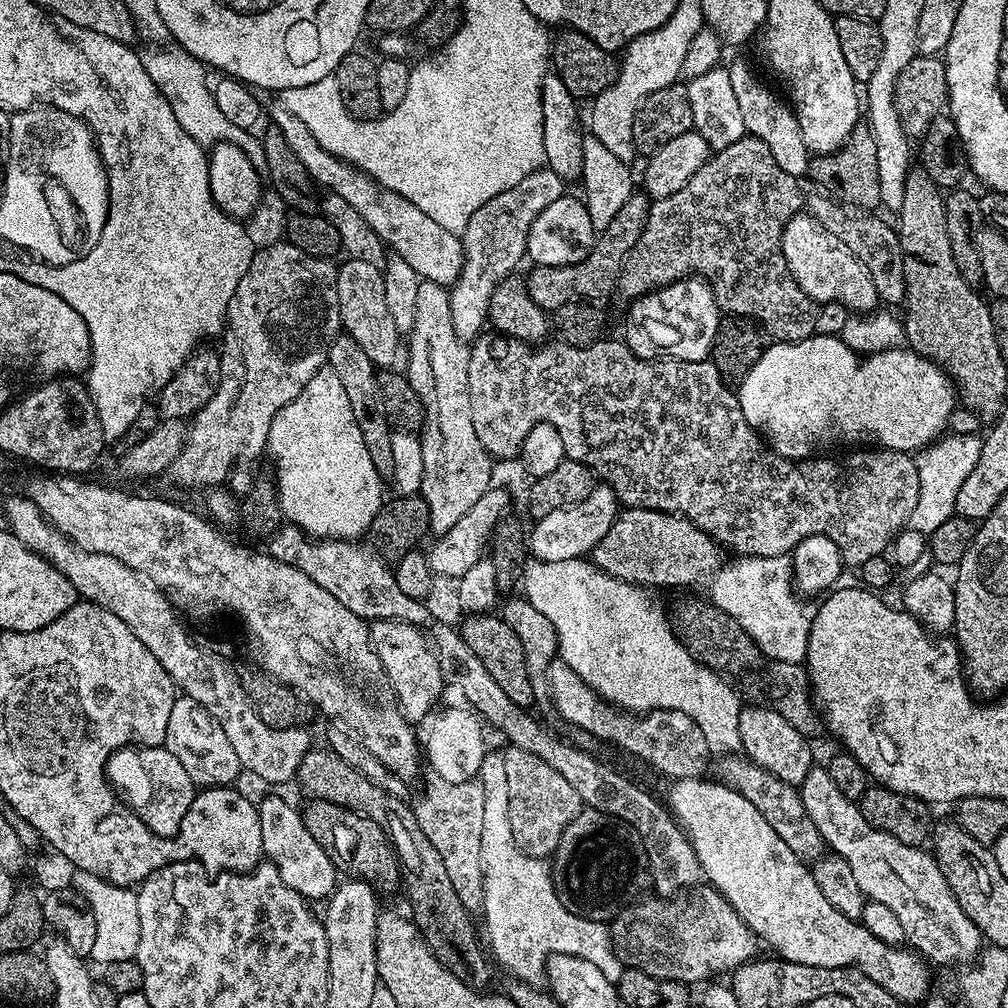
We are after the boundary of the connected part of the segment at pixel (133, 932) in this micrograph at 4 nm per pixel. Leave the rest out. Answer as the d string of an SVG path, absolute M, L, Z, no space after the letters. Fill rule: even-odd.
M77 869L71 878L72 888L86 898L91 907L91 913L94 914L95 936L93 949L91 950L91 959L97 961L100 966L110 962L128 961L135 957L138 948L139 939L139 917L136 892L133 889L119 887L117 884L106 882L98 878L89 871Z

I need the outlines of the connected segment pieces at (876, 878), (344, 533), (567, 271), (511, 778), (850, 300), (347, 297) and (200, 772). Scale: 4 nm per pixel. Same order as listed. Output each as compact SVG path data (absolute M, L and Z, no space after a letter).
M813 766L806 774L806 778L798 786L802 806L806 806L806 814L810 814L810 822L818 826L818 834L823 838L825 845L835 855L846 858L854 879L864 891L865 897L874 902L882 902L898 918L904 931L904 939L925 961L936 964L956 964L967 966L979 957L982 947L982 937L978 926L958 906L954 890L950 890L950 882L942 874L935 855L923 847L906 846L906 842L898 842L890 834L870 826L866 818L862 818L859 803L850 801L838 786L834 786L830 779L827 767Z
M321 368L316 378L302 390L302 394L294 398L294 402L278 410L270 426L266 452L269 457L272 455L272 460L276 463L274 481L281 510L295 527L307 532L309 537L326 540L356 540L356 532L367 533L372 519L379 514L385 503L386 495L380 489L382 477L374 462L370 462L366 442L362 442L362 430L358 422L354 422L350 398L346 398L346 389L331 368Z
M633 194L627 202L623 203L622 210L615 215L608 228L597 235L596 243L592 245L590 254L582 262L570 266L535 265L531 269L533 272L527 273L526 276L532 301L539 308L543 308L545 313L551 314L558 310L558 306L566 306L566 302L578 302L579 300L600 302L603 296L614 292L620 279L624 260L630 254L634 242L638 242L644 229L649 203L647 195Z
M511 746L505 747L503 754L510 789L510 826L514 830L514 842L518 842L528 856L551 857L562 834L582 810L578 794L574 786L570 786L554 766L548 766L538 758L538 754Z
M804 215L792 216L790 222L786 222L782 234L782 254L786 258L786 266L790 270L794 282L798 282L798 286L802 291L817 305L835 306L841 304L856 314L872 312L878 304L876 280L870 278L866 266L862 266L862 262L850 250L850 246L846 246L843 236L836 235L835 231L831 227L827 228L818 217Z
M345 259L343 263L336 269L336 289L343 331L354 338L358 346L362 346L363 352L370 357L370 362L377 369L384 370L395 362L399 352L401 355L402 334L394 326L394 318L390 318L390 310L386 306L383 271L365 260Z
M183 694L177 695L170 710L170 722L166 722L163 747L167 748L170 754L174 754L178 762L182 762L186 774L190 774L192 783L201 789L231 785L232 779L238 774L241 775L238 754L234 754L234 746L230 746L222 726L218 726L218 722L206 709Z

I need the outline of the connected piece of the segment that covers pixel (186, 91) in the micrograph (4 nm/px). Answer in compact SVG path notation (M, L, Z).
M179 47L160 48L153 56L145 55L143 57L146 66L146 74L154 78L154 86L158 86L160 93L170 102L174 110L174 118L178 118L178 126L190 134L198 143L211 146L214 144L236 144L241 150L248 155L250 162L257 170L263 169L264 148L258 141L252 137L251 131L239 128L222 114L218 108L218 102L214 102L212 93L212 84L208 80L209 73L205 65L195 60L188 52L181 50Z

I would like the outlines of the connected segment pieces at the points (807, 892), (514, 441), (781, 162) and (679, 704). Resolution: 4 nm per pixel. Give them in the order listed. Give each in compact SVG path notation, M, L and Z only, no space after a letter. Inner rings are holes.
M712 778L673 780L667 786L666 807L694 846L703 879L728 899L730 906L734 906L748 929L755 932L763 943L765 940L780 955L777 957L781 961L819 968L854 967L866 974L870 982L878 982L882 990L894 994L894 998L904 1001L908 1006L912 1006L915 1000L923 1001L929 995L929 965L915 951L879 940L874 934L870 934L870 930L864 928L863 923L846 918L846 914L834 910L822 890L818 890L818 882L814 882L811 867L798 859L794 850L790 850L790 846L786 846L786 842L782 842L778 834L774 834L774 826L766 822L754 802L746 802L742 794Z
M479 335L471 345L470 418L474 422L474 434L478 434L478 438L484 449L488 451L488 455L497 461L508 460L511 456L512 459L519 457L520 447L526 438L526 434L530 434L530 430L534 430L534 426L547 422L550 426L560 429L564 439L565 457L586 465L599 479L601 476L604 479L601 481L614 490L617 501L624 508L645 508L659 512L675 512L685 516L691 524L698 526L700 531L711 536L717 544L725 549L733 548L736 551L735 555L740 558L746 556L788 556L796 544L802 542L802 538L825 536L834 542L834 546L838 546L845 565L859 566L870 558L885 555L889 551L896 533L905 527L906 522L912 519L912 512L916 508L918 500L918 466L909 453L895 452L889 448L852 450L849 451L852 453L848 456L848 472L836 460L816 460L820 458L809 458L803 462L788 460L785 456L773 452L771 447L762 439L761 433L752 428L750 422L746 422L746 414L742 414L739 395L733 389L732 392L728 389L731 387L721 378L720 371L713 366L711 359L653 358L644 360L641 356L635 356L620 338L616 338L616 340L601 338L586 348L575 348L563 342L555 342L556 344L544 342L539 346L533 346L531 343L516 340L513 336L491 335ZM583 388L584 416L580 416L579 410L576 409L576 392L582 391Z
M744 64L731 65L728 73L730 86L734 86L734 95L737 96L738 106L742 109L745 133L766 142L766 146L770 146L770 154L774 154L774 162L778 162L778 166L782 166L786 174L797 178L807 177L810 153L802 138L802 130L798 126L798 118L791 103L784 101L783 104Z
M588 558L567 560L566 562L550 562L549 564L543 562L529 563L524 569L524 579L522 581L523 598L528 600L529 604L534 606L534 609L538 610L539 613L544 614L554 626L554 630L557 634L557 642L559 644L559 659L564 660L565 664L570 666L570 670L574 671L578 678L585 680L602 699L608 701L609 704L615 706L617 709L627 710L632 714L643 714L657 710L662 712L681 712L696 723L698 730L702 730L702 734L706 738L709 753L713 757L718 758L722 755L733 755L741 751L741 735L738 734L738 718L740 717L742 707L741 697L738 695L738 692L738 697L736 697L735 690L727 684L729 681L725 679L721 673L714 672L712 669L707 668L705 664L698 663L698 661L690 655L683 640L681 640L679 635L674 631L674 624L670 619L669 613L667 616L667 614L664 613L663 606L660 605L658 601L652 600L651 595L653 596L653 593L649 591L647 587L627 584L625 580L619 580L610 574L600 571L600 569L592 563L591 559Z

